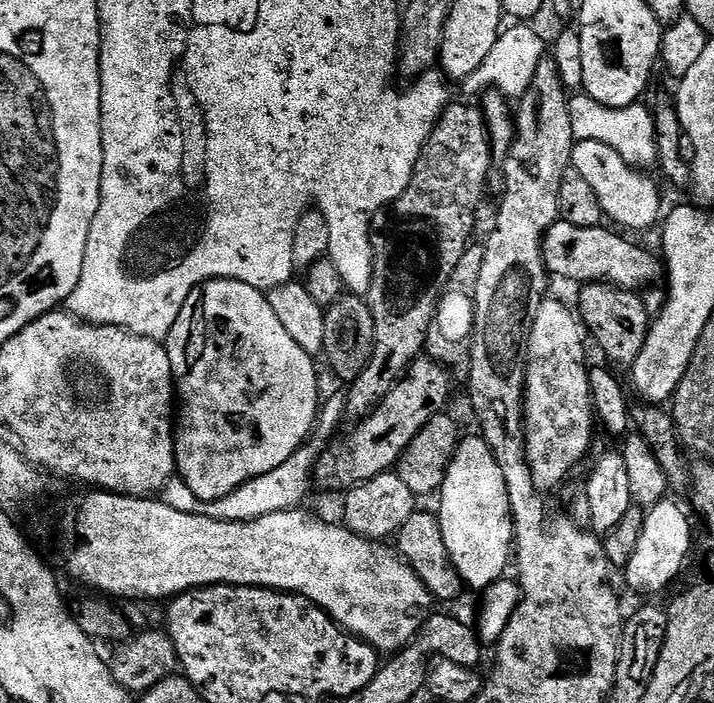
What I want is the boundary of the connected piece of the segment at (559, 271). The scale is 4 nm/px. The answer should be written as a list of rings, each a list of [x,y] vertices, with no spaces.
[[[557,220],[544,234],[544,265],[549,273],[564,280],[580,280],[581,285],[603,282],[635,293],[659,285],[666,272],[661,257],[631,244],[627,235],[607,227],[570,226],[570,222]]]

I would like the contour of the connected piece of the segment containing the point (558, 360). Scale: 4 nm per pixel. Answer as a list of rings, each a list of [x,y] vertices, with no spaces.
[[[545,298],[538,306],[536,321],[530,329],[528,346],[528,369],[524,383],[524,456],[528,460],[534,486],[541,493],[548,494],[572,472],[572,467],[583,458],[592,444],[594,409],[588,374],[589,365],[584,365],[584,348],[580,345],[582,324],[577,313],[553,298]]]

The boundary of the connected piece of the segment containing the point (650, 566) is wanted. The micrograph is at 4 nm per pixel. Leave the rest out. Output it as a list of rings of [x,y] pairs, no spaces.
[[[665,498],[644,513],[642,534],[638,537],[638,547],[622,576],[636,592],[652,598],[655,592],[664,592],[676,580],[676,575],[684,568],[688,560],[688,551],[692,548],[692,526],[688,522],[689,513],[679,508],[672,498]]]

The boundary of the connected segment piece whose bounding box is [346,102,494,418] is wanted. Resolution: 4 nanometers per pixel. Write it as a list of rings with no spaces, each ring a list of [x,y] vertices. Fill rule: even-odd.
[[[449,103],[422,150],[412,181],[404,187],[395,202],[372,215],[370,235],[374,255],[372,281],[366,299],[374,318],[376,341],[366,370],[358,379],[351,381],[349,388],[352,389],[346,392],[346,412],[349,417],[369,416],[425,351],[436,307],[452,284],[452,275],[454,270],[458,270],[462,254],[470,246],[471,240],[468,239],[476,228],[476,211],[484,200],[484,187],[488,184],[488,171],[492,163],[492,141],[488,139],[488,124],[483,111],[468,104]]]

